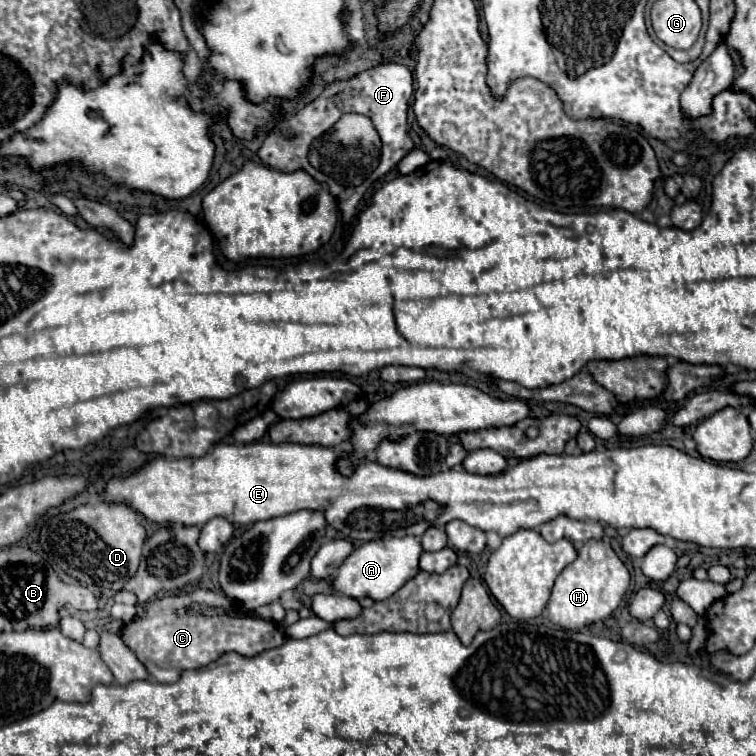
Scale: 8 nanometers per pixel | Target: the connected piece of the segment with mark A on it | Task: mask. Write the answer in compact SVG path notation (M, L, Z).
M390 537L390 539L368 541L362 547L354 549L344 559L338 575L332 581L332 589L352 599L362 599L368 595L372 595L374 601L388 599L390 595L394 595L394 591L398 591L410 577L414 577L420 571L418 567L420 553L422 553L422 547L416 537L402 537L402 539Z

